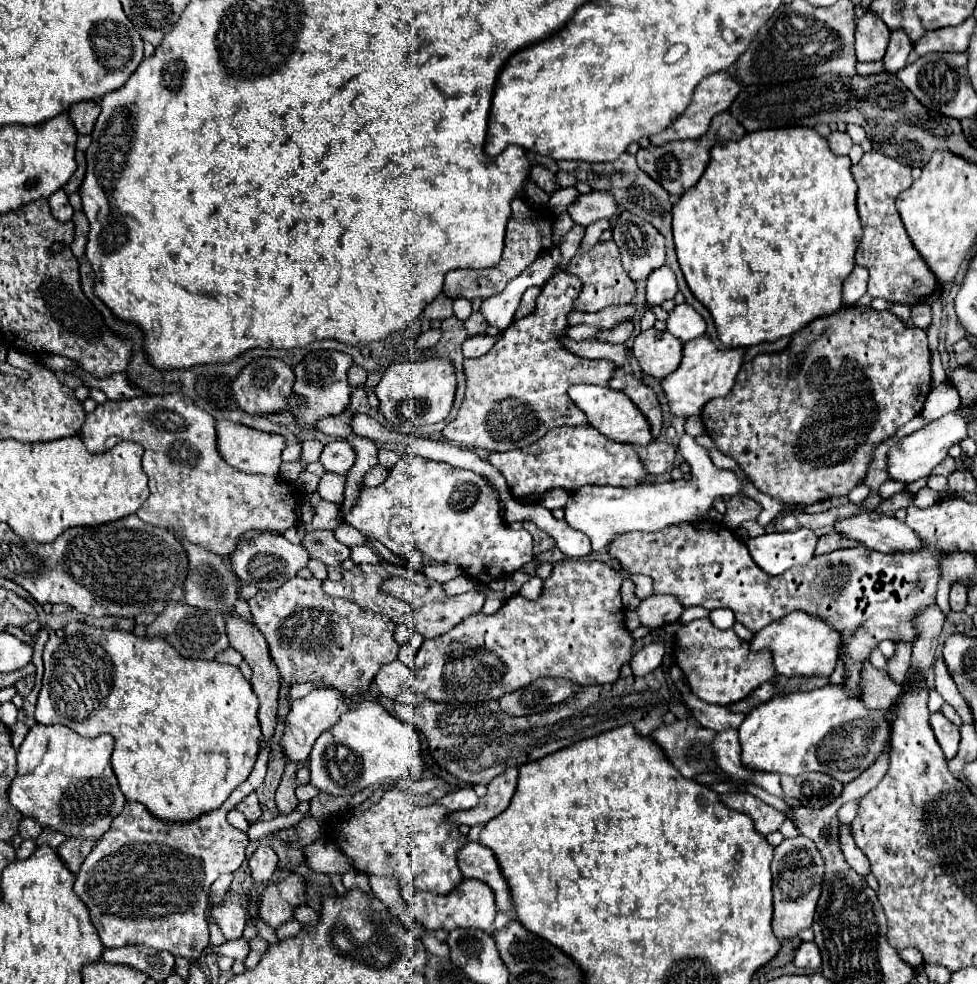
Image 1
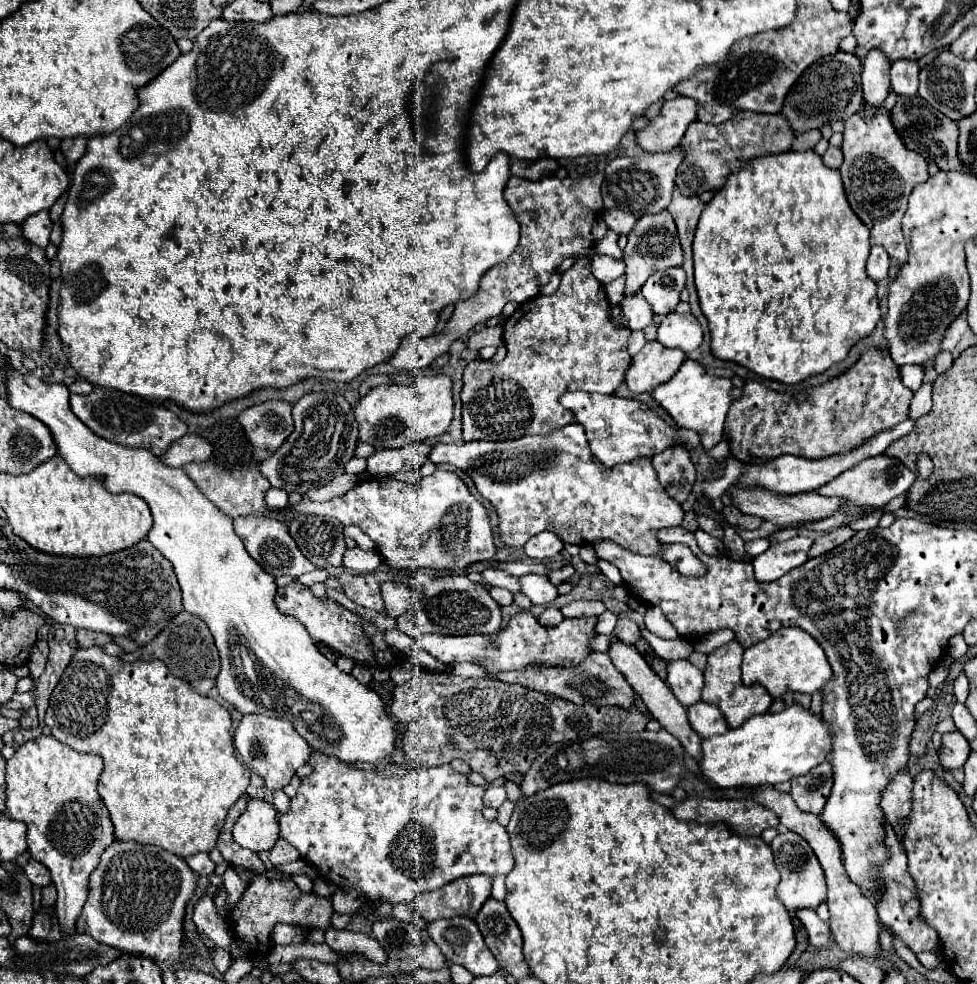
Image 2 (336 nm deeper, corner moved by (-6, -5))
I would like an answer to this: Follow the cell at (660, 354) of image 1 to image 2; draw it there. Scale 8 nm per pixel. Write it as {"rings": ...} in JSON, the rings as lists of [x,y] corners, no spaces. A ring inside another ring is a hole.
{"rings":[[[647,342],[643,350],[633,356],[629,370],[625,372],[625,382],[631,392],[651,392],[659,384],[667,382],[683,364],[685,354],[665,348],[661,342]]]}

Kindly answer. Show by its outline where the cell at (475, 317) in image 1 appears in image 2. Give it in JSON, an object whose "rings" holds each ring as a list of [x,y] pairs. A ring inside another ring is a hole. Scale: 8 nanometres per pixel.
{"rings":[[[495,326],[495,328],[483,328],[479,332],[475,332],[469,340],[467,346],[479,350],[483,346],[499,346],[503,342],[503,328]]]}

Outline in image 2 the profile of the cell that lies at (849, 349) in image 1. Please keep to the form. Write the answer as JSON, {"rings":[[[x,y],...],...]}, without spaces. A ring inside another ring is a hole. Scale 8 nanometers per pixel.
{"rings":[[[867,348],[859,360],[843,374],[821,386],[811,386],[807,394],[775,392],[759,382],[745,382],[741,398],[733,400],[725,436],[731,456],[743,464],[763,464],[773,456],[793,454],[809,460],[821,460],[859,448],[875,434],[893,428],[909,418],[913,392],[903,386],[899,366],[891,360],[889,348]]]}

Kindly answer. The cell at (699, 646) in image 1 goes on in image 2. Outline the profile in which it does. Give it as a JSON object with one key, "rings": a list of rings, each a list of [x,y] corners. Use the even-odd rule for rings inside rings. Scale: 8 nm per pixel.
{"rings":[[[731,640],[723,646],[719,646],[717,650],[713,650],[709,656],[707,656],[707,666],[705,666],[705,688],[703,688],[703,700],[707,704],[713,704],[717,706],[727,724],[731,728],[737,728],[741,726],[745,720],[749,720],[751,716],[757,716],[757,714],[765,714],[771,706],[771,696],[769,692],[765,690],[765,686],[761,684],[743,684],[741,680],[741,656],[743,656],[743,648],[737,640]]]}

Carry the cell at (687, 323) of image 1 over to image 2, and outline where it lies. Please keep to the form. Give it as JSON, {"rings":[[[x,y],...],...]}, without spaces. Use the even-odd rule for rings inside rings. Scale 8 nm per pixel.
{"rings":[[[671,312],[659,324],[659,338],[665,348],[679,348],[685,354],[697,350],[703,342],[703,330],[693,314]]]}

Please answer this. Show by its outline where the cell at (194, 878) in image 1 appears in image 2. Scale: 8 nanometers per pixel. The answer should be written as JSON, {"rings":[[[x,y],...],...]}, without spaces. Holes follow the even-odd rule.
{"rings":[[[115,840],[89,876],[89,896],[77,918],[77,932],[177,968],[197,956],[197,948],[185,938],[183,926],[185,906],[193,898],[197,882],[199,874],[181,856],[149,844]]]}

